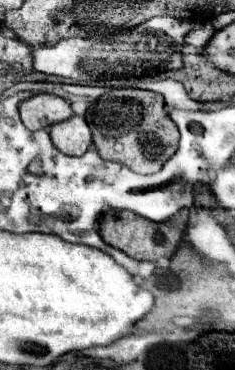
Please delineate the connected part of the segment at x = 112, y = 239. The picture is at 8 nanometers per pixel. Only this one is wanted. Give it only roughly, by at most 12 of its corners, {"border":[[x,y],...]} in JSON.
{"border":[[189,209],[153,223],[107,211],[99,235],[133,259],[171,257]]}

